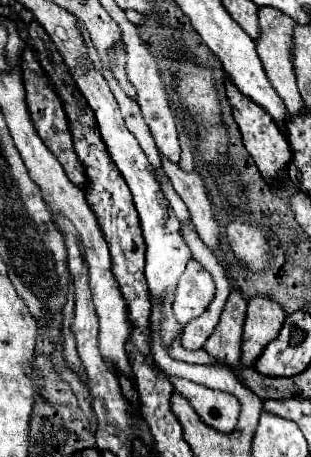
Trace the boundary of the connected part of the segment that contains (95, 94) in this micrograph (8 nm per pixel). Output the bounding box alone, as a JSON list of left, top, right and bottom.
[71,58,191,346]

